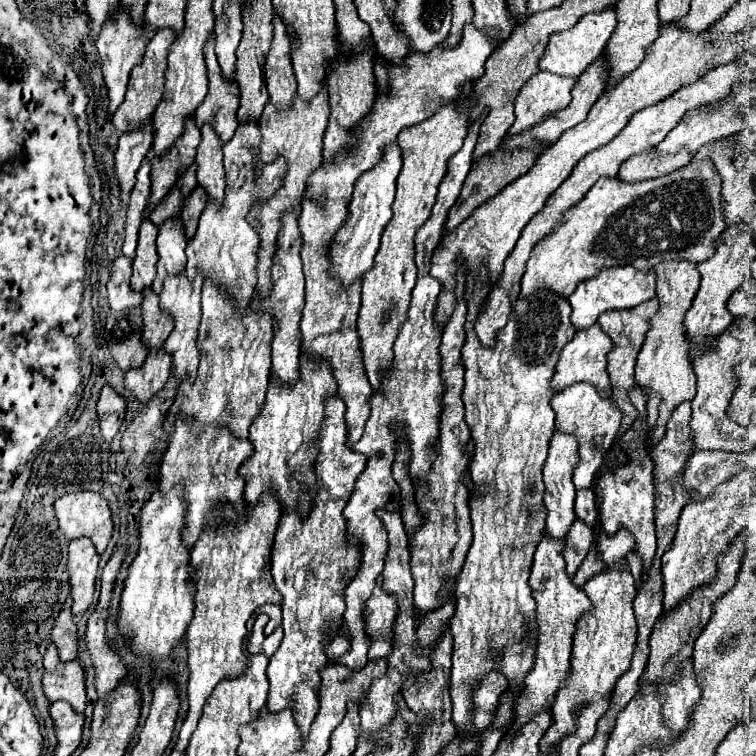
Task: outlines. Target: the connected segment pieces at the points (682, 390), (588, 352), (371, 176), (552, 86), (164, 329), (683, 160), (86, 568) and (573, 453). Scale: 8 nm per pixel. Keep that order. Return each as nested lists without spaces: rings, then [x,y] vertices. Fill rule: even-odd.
[[[665,262],[665,264],[657,264],[655,274],[657,274],[657,296],[655,298],[659,300],[659,312],[651,318],[651,328],[645,334],[645,342],[641,346],[641,352],[637,356],[637,366],[635,366],[637,384],[645,390],[653,390],[661,398],[657,426],[649,436],[649,446],[655,446],[661,442],[661,438],[665,436],[665,426],[667,426],[673,410],[681,402],[693,400],[695,386],[697,386],[693,362],[689,360],[691,342],[687,338],[683,320],[685,320],[685,312],[691,308],[691,302],[699,288],[699,272],[695,270],[695,264],[689,264],[689,262]]]
[[[595,324],[593,328],[587,328],[585,332],[577,332],[575,338],[563,348],[557,368],[555,368],[555,376],[551,382],[553,392],[561,392],[577,382],[589,382],[597,388],[599,396],[609,398],[611,396],[611,384],[609,384],[609,376],[607,376],[607,352],[611,350],[611,338],[601,330],[599,324]]]
[[[391,142],[383,148],[379,164],[375,164],[371,170],[363,172],[359,180],[355,182],[355,192],[353,192],[353,202],[351,202],[351,216],[345,222],[345,226],[337,232],[335,242],[331,246],[331,272],[343,282],[351,284],[353,280],[361,278],[371,266],[373,266],[373,256],[377,254],[379,248],[379,238],[391,220],[391,204],[395,198],[395,182],[403,166],[403,156],[401,148],[397,142]]]
[[[537,72],[535,76],[531,76],[515,100],[515,122],[507,134],[521,134],[537,126],[551,114],[567,108],[575,82],[577,80],[561,78],[551,72]]]
[[[143,290],[143,320],[145,320],[145,346],[157,350],[173,330],[173,316],[159,306],[159,296],[151,290]]]
[[[653,146],[653,148],[649,148],[649,152],[637,154],[637,156],[629,158],[625,164],[621,164],[619,178],[623,182],[639,182],[639,180],[665,176],[665,174],[671,174],[677,168],[687,166],[691,162],[691,158],[693,158],[693,154],[685,148],[679,154],[657,156],[655,146]]]
[[[77,538],[69,544],[69,574],[73,614],[83,614],[93,602],[99,554],[89,538]]]
[[[555,432],[551,442],[549,442],[549,456],[543,464],[543,484],[545,484],[543,506],[547,510],[545,534],[549,538],[555,538],[555,540],[561,540],[567,534],[567,528],[571,528],[571,524],[575,520],[575,512],[573,512],[575,486],[571,482],[571,474],[573,474],[575,466],[577,466],[577,440],[575,440],[575,436]]]

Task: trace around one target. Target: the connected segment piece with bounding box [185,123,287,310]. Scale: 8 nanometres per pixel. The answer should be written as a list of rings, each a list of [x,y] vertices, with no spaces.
[[[239,124],[237,130],[229,142],[223,146],[225,154],[225,198],[221,204],[213,204],[213,200],[207,202],[205,212],[201,214],[197,236],[193,236],[187,244],[187,276],[195,278],[197,272],[201,272],[207,278],[213,278],[221,290],[225,290],[231,298],[237,300],[239,310],[247,306],[247,302],[253,296],[253,288],[257,284],[255,276],[255,264],[257,264],[257,246],[259,236],[249,228],[245,216],[249,210],[269,200],[273,192],[281,186],[281,178],[287,170],[285,158],[277,158],[275,162],[263,166],[261,176],[255,178],[261,134],[257,124]]]

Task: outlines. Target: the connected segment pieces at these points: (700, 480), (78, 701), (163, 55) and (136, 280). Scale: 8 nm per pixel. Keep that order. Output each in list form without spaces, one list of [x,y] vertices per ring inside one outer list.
[[[695,452],[685,468],[683,486],[697,492],[693,500],[713,494],[715,486],[745,470],[749,456],[745,452]]]
[[[49,644],[45,656],[45,674],[43,674],[43,690],[49,702],[65,700],[77,712],[83,714],[87,704],[87,690],[85,690],[85,670],[83,666],[73,662],[61,662],[57,654],[57,646]]]
[[[161,28],[153,36],[153,40],[149,42],[149,46],[145,50],[145,56],[143,56],[143,62],[131,70],[125,100],[113,114],[113,124],[119,132],[131,132],[131,128],[145,126],[149,116],[153,114],[153,108],[157,108],[157,104],[161,100],[161,94],[163,94],[163,80],[165,80],[163,74],[165,74],[165,68],[167,68],[167,48],[173,44],[175,38],[177,38],[177,34],[171,28]]]
[[[145,220],[141,224],[139,232],[139,244],[137,244],[137,256],[133,260],[133,278],[131,278],[131,288],[141,292],[145,286],[151,286],[155,280],[155,264],[157,264],[157,238],[159,228],[151,222]]]

